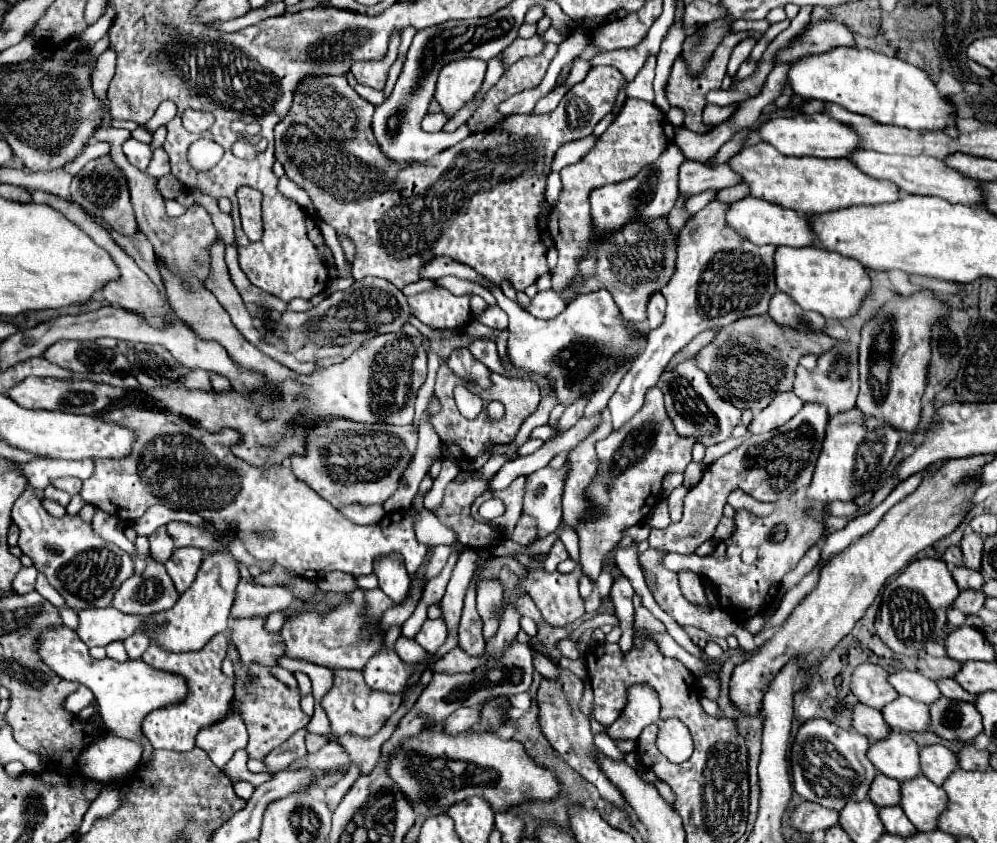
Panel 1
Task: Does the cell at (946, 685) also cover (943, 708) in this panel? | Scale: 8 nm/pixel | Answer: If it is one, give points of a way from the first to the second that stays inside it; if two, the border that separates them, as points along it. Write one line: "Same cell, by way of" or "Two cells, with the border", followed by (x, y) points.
Two cells, with the border (943, 696), (947, 697), (948, 699), (975, 704)

